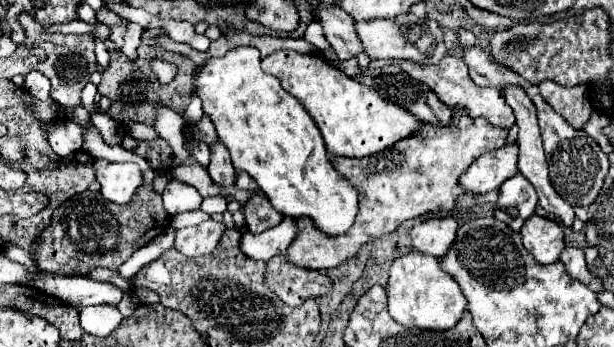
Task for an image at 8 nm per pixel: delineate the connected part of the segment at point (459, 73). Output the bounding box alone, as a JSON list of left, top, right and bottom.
[377,54,515,128]

